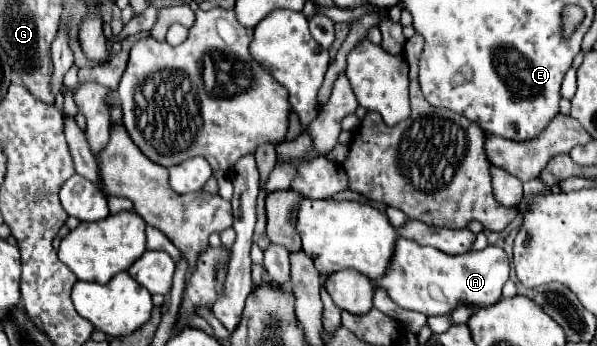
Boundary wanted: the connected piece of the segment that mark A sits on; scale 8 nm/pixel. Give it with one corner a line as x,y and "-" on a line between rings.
397,237
397,249
385,277
377,277
377,281
371,279
371,283
377,289
385,289
399,307
431,317
449,313
461,303
489,307
501,299
501,289
507,279
509,259
501,247
488,245
481,251
467,251
465,255
447,255
433,247
421,247
417,241

